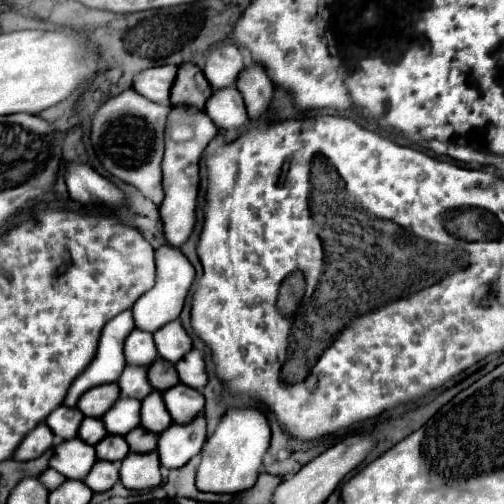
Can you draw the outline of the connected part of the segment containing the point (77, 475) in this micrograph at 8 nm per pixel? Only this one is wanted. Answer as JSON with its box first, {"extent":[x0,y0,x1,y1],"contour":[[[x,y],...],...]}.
{"extent":[49,438,95,480],"contour":[[[73,438],[55,442],[55,454],[49,466],[61,472],[67,480],[85,480],[95,462],[95,448],[89,448],[89,444],[81,444],[81,440]]]}

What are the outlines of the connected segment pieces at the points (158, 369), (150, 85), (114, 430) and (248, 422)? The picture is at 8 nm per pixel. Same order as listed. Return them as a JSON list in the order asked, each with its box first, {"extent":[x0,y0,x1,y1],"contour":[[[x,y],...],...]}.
[{"extent":[147,358,179,392],"contour":[[[161,358],[155,360],[155,364],[147,368],[147,374],[149,374],[149,382],[153,384],[153,390],[157,390],[157,392],[165,392],[179,382],[175,366]]]},{"extent":[131,66,177,106],"contour":[[[155,66],[155,68],[147,68],[143,72],[139,72],[133,78],[131,88],[135,92],[139,92],[141,96],[147,96],[149,100],[157,102],[157,104],[165,104],[169,106],[169,92],[171,92],[171,84],[173,84],[173,76],[175,76],[177,68],[175,66]]]},{"extent":[101,398,141,436],"contour":[[[119,398],[117,404],[113,404],[113,408],[101,420],[109,434],[125,436],[133,428],[137,428],[141,422],[141,402],[129,400],[129,398]]]},{"extent":[197,408,271,494],"contour":[[[231,408],[201,450],[197,488],[201,492],[213,494],[237,494],[249,490],[261,472],[263,456],[269,448],[269,438],[271,430],[263,412],[255,408]]]}]

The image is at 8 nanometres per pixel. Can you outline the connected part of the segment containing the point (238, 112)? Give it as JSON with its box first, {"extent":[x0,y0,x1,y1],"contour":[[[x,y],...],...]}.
{"extent":[205,86,249,130],"contour":[[[235,86],[213,90],[213,96],[205,104],[205,112],[219,128],[225,128],[225,130],[241,128],[243,124],[249,122],[243,96],[241,92],[237,92]]]}

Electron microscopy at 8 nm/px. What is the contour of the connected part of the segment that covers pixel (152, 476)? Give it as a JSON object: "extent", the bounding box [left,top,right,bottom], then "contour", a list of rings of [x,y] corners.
{"extent":[119,452,161,490],"contour":[[[129,452],[129,456],[121,462],[119,476],[127,490],[145,490],[159,486],[161,474],[159,474],[157,452],[149,452],[149,454]]]}

